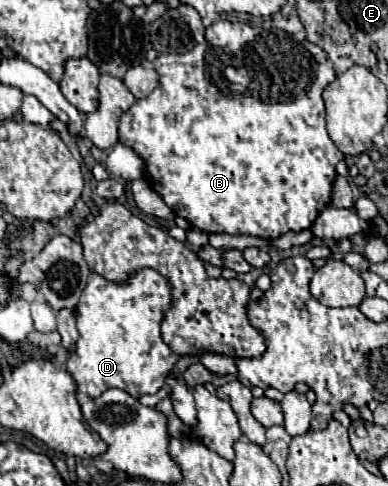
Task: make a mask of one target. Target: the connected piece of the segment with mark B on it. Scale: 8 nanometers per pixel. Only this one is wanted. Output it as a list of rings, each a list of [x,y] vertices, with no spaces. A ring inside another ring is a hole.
[[[219,20],[213,26],[207,28],[205,42],[195,46],[191,52],[185,54],[161,54],[153,62],[157,74],[159,74],[159,86],[143,100],[137,100],[123,116],[119,118],[119,142],[127,144],[147,164],[147,180],[153,186],[153,190],[165,200],[165,204],[181,218],[185,218],[191,226],[213,234],[213,232],[225,232],[225,234],[249,234],[257,238],[277,238],[289,230],[307,230],[319,216],[323,208],[329,206],[331,202],[331,190],[335,182],[335,166],[339,160],[343,160],[343,152],[335,148],[333,140],[327,134],[325,128],[325,106],[321,92],[323,88],[335,80],[335,70],[333,62],[329,60],[327,52],[307,40],[299,42],[291,34],[283,30],[263,30],[263,28],[251,28],[241,22],[229,22],[229,20]]]

